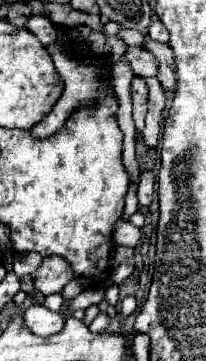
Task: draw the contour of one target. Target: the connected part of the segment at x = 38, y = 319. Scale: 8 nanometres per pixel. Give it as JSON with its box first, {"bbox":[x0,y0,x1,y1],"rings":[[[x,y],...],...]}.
{"bbox":[24,305,64,337],"rings":[[[32,305],[24,313],[24,323],[34,335],[48,337],[48,335],[56,335],[56,331],[60,331],[60,327],[64,325],[64,315],[50,311],[44,305]]]}

